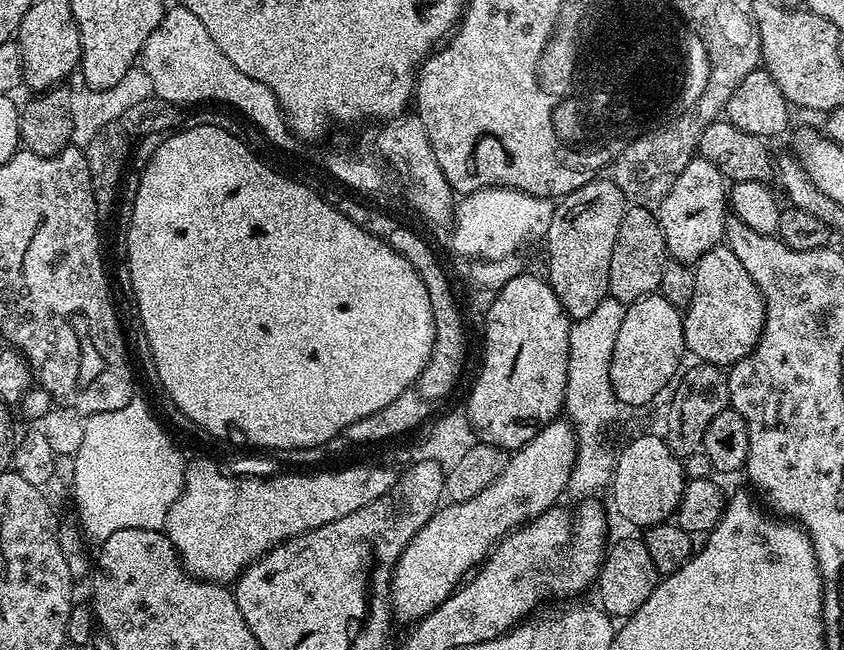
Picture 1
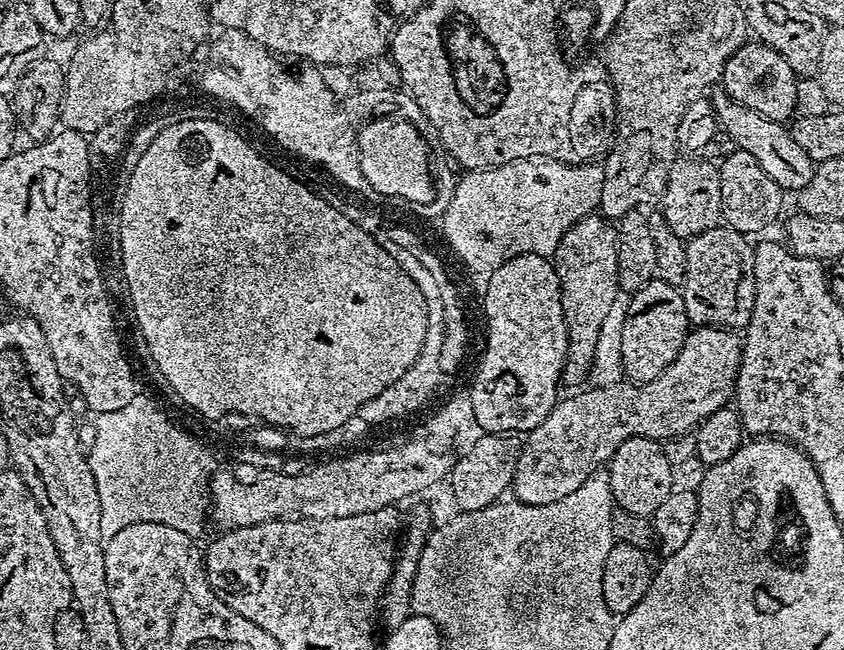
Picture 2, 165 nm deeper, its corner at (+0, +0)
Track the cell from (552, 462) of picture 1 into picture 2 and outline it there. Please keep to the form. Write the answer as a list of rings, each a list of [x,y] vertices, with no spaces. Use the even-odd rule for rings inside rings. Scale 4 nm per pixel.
[[[697,327],[684,337],[684,345],[674,358],[674,362],[657,380],[639,386],[624,382],[619,386],[601,388],[592,386],[589,392],[580,392],[577,396],[557,399],[550,414],[537,426],[527,433],[523,441],[518,470],[512,479],[511,491],[516,492],[515,499],[522,504],[546,506],[566,498],[566,494],[574,494],[578,486],[582,486],[594,473],[601,471],[611,460],[620,446],[632,436],[641,436],[647,440],[663,442],[676,436],[689,435],[699,428],[700,421],[714,414],[720,408],[729,407],[736,390],[736,379],[740,370],[742,340],[735,331]]]

